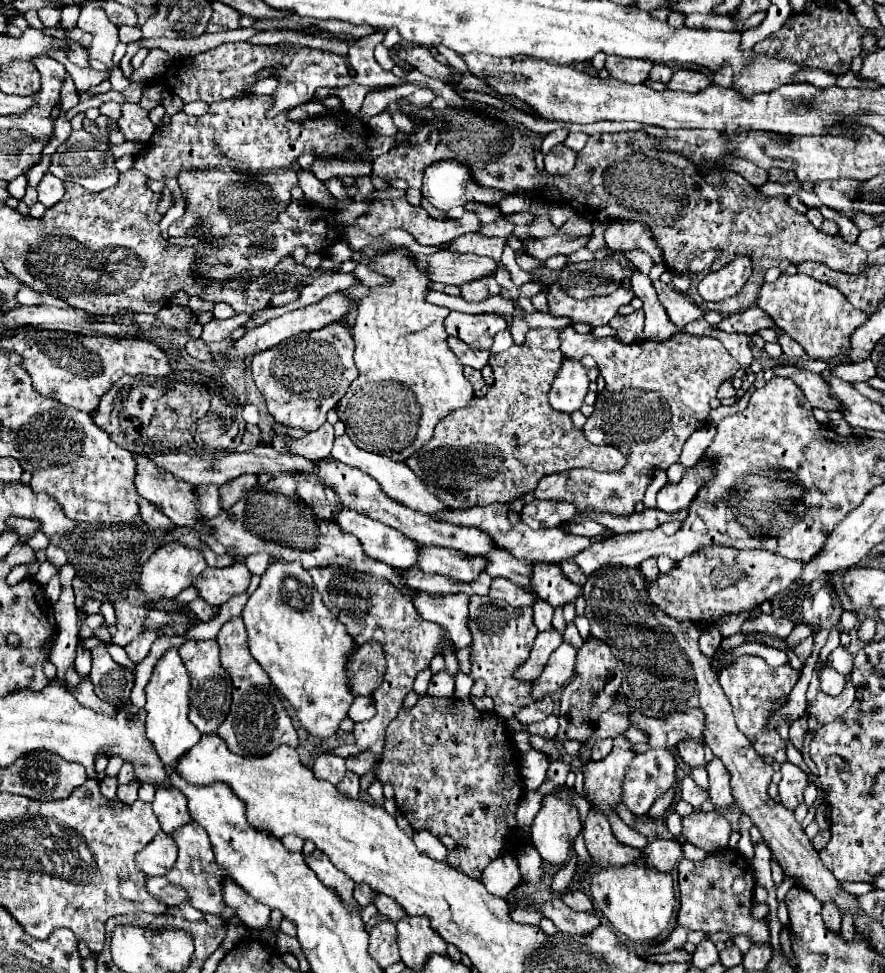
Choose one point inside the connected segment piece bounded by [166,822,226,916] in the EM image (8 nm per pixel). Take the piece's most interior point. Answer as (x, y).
(195, 870)

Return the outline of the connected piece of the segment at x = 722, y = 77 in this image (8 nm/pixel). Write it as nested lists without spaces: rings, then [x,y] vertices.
[[[729,66],[724,67],[720,72],[713,75],[714,84],[725,88],[731,88],[733,80],[733,72]]]

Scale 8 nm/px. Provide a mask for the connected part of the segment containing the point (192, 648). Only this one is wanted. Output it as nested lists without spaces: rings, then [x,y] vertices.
[[[186,640],[178,652],[188,670],[190,684],[208,684],[208,698],[202,692],[196,692],[190,704],[188,718],[202,734],[214,734],[216,728],[224,722],[232,704],[232,680],[220,666],[220,648],[216,640]]]

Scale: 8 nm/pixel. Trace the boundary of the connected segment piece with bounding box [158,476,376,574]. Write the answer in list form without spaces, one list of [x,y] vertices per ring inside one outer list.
[[[272,476],[264,486],[254,486],[244,498],[240,498],[224,514],[210,520],[216,526],[216,534],[196,534],[196,530],[178,528],[172,534],[158,538],[158,546],[168,542],[180,542],[188,548],[208,544],[214,554],[230,554],[246,558],[256,552],[266,552],[272,558],[284,558],[286,562],[300,562],[306,570],[314,566],[352,566],[360,572],[374,574],[376,560],[368,558],[356,536],[344,534],[336,524],[318,518],[296,494],[296,480],[292,476]]]

